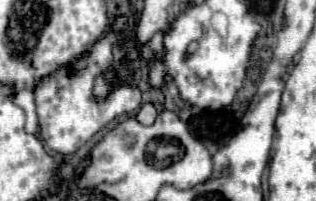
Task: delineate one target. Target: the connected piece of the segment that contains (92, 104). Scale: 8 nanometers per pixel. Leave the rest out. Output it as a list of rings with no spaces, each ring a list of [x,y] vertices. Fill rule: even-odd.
[[[118,17],[112,23],[112,31],[108,31],[92,49],[88,55],[78,59],[76,63],[58,69],[56,73],[42,79],[34,91],[36,107],[38,107],[38,119],[40,119],[40,131],[46,145],[60,153],[60,155],[74,155],[86,141],[90,141],[108,121],[112,121],[118,115],[136,111],[142,103],[140,91],[130,81],[130,85],[122,85],[122,89],[114,89],[106,101],[94,101],[92,97],[92,83],[98,73],[108,73],[108,69],[114,65],[114,45],[124,37],[122,31],[126,27],[126,19]]]

